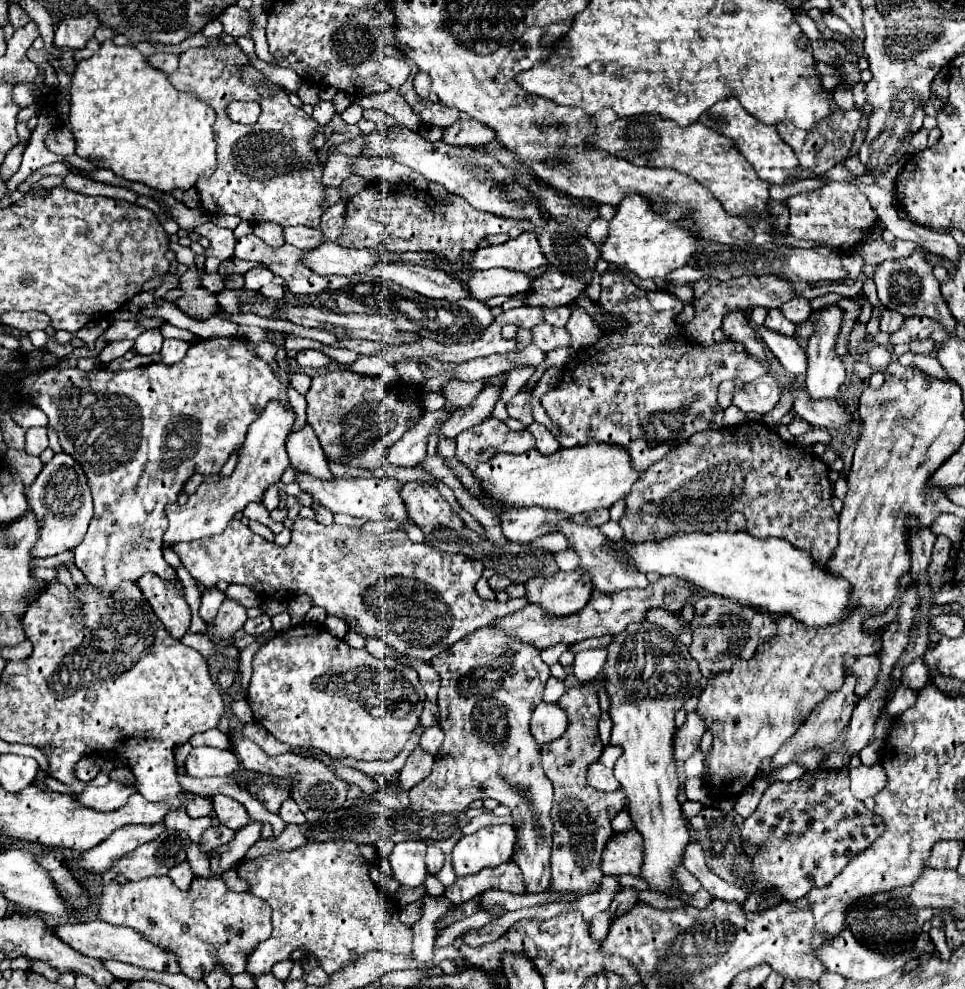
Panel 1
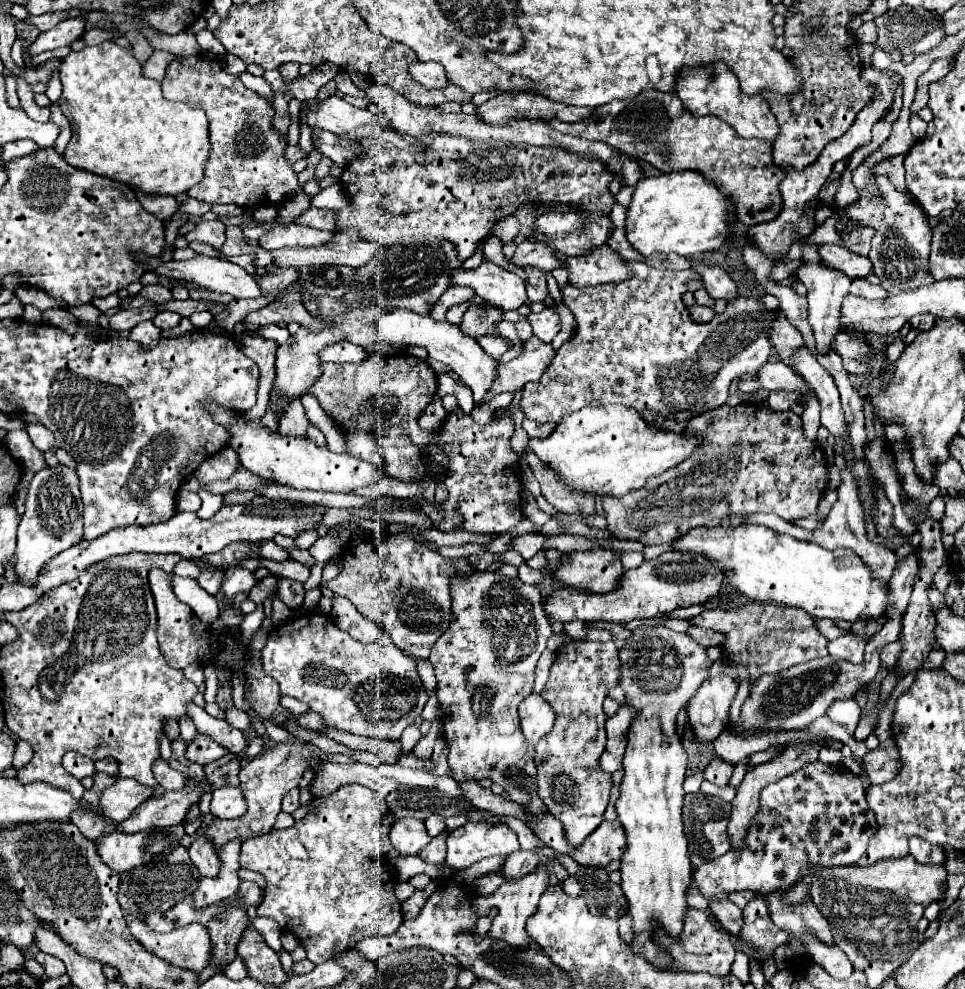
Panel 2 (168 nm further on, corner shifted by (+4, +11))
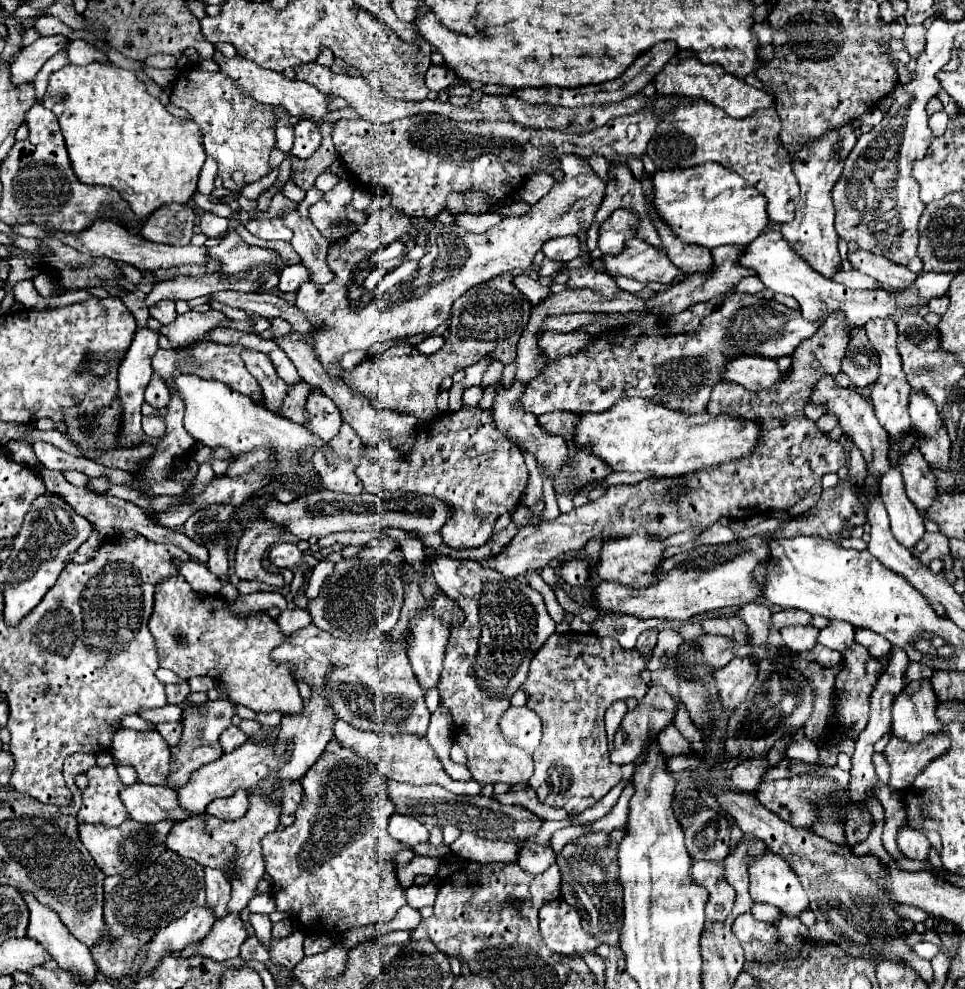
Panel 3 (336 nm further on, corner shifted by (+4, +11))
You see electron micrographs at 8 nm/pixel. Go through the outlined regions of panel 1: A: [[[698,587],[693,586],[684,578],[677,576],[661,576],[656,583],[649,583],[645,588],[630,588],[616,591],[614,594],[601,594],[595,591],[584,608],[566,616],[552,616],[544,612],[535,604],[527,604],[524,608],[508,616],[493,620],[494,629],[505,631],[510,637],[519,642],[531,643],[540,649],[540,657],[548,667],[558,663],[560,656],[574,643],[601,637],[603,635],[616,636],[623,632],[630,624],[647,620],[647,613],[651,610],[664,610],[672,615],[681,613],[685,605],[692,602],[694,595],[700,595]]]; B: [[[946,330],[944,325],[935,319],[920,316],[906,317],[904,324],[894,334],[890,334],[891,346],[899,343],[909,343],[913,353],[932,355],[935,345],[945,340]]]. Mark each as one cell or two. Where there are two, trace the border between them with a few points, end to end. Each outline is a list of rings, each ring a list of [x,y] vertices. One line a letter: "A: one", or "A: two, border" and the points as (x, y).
A: two, border (571, 644), (569, 642), (557, 642), (541, 650)
B: two, border (909, 344), (912, 340), (929, 337), (936, 344)

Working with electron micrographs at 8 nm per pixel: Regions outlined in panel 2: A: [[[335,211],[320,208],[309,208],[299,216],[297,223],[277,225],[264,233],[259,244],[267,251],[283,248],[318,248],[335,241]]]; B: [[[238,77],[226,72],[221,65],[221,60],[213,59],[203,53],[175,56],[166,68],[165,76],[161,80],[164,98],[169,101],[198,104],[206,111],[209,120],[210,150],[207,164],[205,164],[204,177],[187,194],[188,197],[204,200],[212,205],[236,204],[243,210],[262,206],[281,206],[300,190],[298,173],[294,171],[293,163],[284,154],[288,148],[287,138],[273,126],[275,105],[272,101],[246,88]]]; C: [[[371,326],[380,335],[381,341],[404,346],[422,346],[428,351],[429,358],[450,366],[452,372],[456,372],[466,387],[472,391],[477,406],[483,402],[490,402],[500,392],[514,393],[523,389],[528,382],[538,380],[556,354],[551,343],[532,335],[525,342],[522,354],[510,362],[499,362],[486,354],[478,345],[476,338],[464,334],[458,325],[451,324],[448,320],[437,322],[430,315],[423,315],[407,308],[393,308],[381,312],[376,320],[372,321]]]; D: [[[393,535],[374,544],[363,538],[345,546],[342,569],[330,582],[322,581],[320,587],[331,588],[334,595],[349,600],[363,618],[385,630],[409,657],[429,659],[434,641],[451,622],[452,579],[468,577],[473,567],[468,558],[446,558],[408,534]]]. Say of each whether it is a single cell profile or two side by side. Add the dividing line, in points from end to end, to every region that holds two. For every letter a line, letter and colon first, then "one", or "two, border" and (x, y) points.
A: two, border (297, 223), (299, 222), (305, 226), (317, 229), (333, 230)
B: one
C: two, border (499, 362), (495, 367), (495, 375), (483, 395), (482, 399), (484, 401)
D: one

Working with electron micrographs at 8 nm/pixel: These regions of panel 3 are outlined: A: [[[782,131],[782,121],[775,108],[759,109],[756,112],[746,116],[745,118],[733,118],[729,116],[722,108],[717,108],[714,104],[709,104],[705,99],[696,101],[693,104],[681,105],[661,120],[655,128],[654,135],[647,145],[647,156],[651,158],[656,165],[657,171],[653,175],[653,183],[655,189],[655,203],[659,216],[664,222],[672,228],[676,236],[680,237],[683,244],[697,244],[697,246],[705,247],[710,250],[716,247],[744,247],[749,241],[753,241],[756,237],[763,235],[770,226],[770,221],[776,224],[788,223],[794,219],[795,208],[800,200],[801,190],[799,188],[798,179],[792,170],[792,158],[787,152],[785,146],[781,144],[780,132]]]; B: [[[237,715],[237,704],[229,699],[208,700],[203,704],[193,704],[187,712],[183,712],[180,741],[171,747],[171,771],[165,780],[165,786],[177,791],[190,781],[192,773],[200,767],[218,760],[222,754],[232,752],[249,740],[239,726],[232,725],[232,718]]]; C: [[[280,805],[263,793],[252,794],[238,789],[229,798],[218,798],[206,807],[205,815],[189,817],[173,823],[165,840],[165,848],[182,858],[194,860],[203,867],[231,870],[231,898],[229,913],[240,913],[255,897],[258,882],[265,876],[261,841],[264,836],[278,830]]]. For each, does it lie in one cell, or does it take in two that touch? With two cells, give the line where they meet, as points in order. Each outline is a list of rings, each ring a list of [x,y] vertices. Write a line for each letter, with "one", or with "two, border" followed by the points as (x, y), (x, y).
A: two, border (657, 170), (717, 161), (741, 175), (765, 197), (770, 220)
B: two, border (231, 725), (218, 739), (218, 745), (225, 752)
C: two, border (249, 793), (247, 810), (235, 820), (222, 820), (205, 814)

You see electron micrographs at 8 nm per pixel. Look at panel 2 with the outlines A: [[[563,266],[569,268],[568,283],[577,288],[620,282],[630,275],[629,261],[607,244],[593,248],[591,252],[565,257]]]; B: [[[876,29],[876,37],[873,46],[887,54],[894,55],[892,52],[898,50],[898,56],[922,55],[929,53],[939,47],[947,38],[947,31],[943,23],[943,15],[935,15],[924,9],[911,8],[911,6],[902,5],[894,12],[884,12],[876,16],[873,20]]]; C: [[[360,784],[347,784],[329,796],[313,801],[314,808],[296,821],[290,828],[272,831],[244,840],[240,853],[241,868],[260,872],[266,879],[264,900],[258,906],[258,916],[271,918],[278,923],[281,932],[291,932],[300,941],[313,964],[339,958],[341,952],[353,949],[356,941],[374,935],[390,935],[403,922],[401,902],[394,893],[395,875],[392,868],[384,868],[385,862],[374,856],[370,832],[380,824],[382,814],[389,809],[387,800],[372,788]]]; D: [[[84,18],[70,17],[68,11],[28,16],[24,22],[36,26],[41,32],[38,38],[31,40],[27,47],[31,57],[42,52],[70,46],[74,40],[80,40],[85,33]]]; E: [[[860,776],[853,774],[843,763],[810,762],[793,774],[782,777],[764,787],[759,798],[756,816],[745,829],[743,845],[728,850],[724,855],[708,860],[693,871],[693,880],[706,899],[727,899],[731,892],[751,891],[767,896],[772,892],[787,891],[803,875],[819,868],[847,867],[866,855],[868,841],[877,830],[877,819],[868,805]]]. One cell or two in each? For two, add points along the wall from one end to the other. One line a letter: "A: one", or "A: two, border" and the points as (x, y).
A: one
B: one
C: one
D: two, border (69, 17), (65, 17), (41, 33)
E: one

